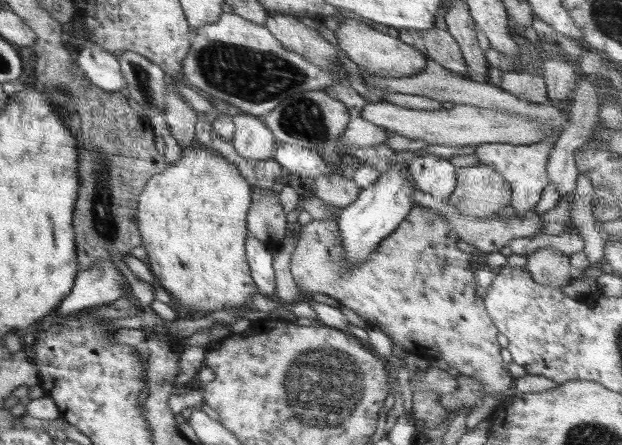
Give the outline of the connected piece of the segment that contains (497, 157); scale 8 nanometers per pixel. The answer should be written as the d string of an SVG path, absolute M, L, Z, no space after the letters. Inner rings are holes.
M559 133L545 137L539 143L531 145L509 145L509 143L485 143L475 147L474 155L479 164L493 167L499 175L507 181L511 187L511 210L509 214L517 218L526 216L533 212L534 207L541 198L543 191L549 186L549 179L546 173L547 161L551 154L555 142L559 138Z

